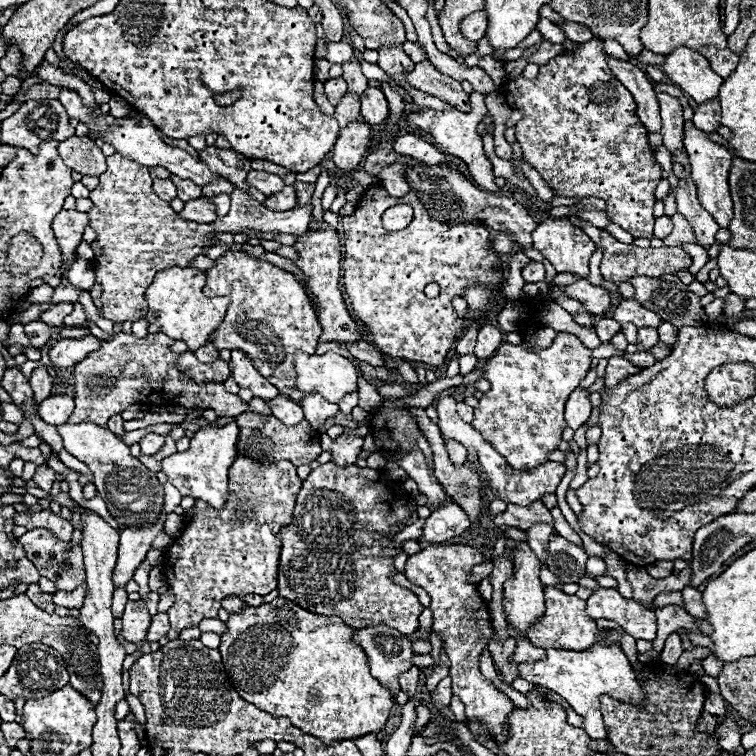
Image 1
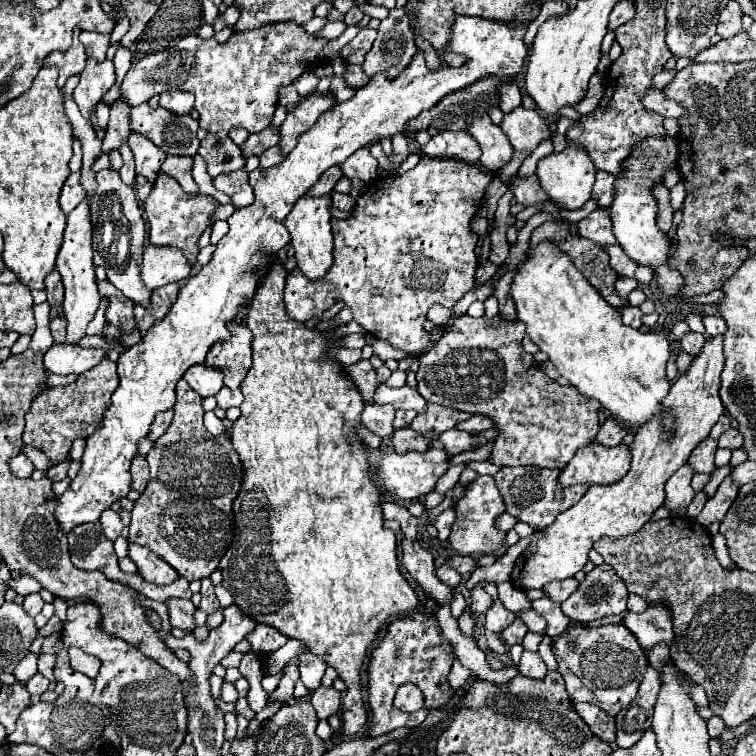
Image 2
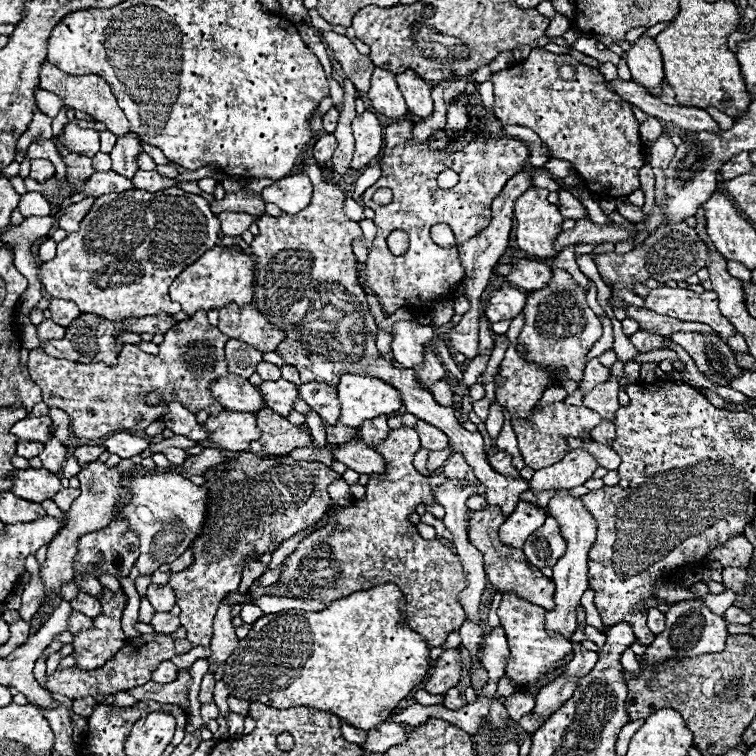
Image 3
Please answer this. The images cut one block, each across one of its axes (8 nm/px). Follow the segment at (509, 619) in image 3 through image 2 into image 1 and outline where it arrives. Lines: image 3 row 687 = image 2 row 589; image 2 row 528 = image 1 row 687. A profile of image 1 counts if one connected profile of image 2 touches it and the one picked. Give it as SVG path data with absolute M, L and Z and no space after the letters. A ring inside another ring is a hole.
M596 642L590 646L590 650L572 652L572 650L546 650L546 658L538 662L524 662L518 666L520 678L528 680L534 686L542 686L548 690L558 692L576 714L582 716L582 730L592 739L606 738L607 733L602 715L599 711L600 694L610 694L612 698L618 698L622 702L636 702L640 704L644 700L644 692L638 686L634 670L628 666L626 654L616 644Z

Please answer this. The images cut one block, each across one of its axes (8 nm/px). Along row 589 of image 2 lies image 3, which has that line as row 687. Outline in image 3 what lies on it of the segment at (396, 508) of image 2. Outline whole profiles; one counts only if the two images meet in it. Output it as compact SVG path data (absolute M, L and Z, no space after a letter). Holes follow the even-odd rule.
M446 650L430 668L430 678L426 680L424 690L430 694L446 694L452 686L458 684L460 670L462 670L460 650Z

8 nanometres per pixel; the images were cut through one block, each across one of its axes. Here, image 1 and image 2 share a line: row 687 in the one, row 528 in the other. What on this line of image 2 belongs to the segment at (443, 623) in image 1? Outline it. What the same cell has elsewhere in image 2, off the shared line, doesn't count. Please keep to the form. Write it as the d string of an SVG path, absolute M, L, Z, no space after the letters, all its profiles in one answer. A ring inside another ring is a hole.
M478 476L472 484L468 484L464 488L464 496L454 504L454 510L456 510L456 522L452 526L448 542L456 552L460 552L462 556L492 554L502 546L506 532L496 530L494 520L498 514L504 512L504 502L492 476Z

